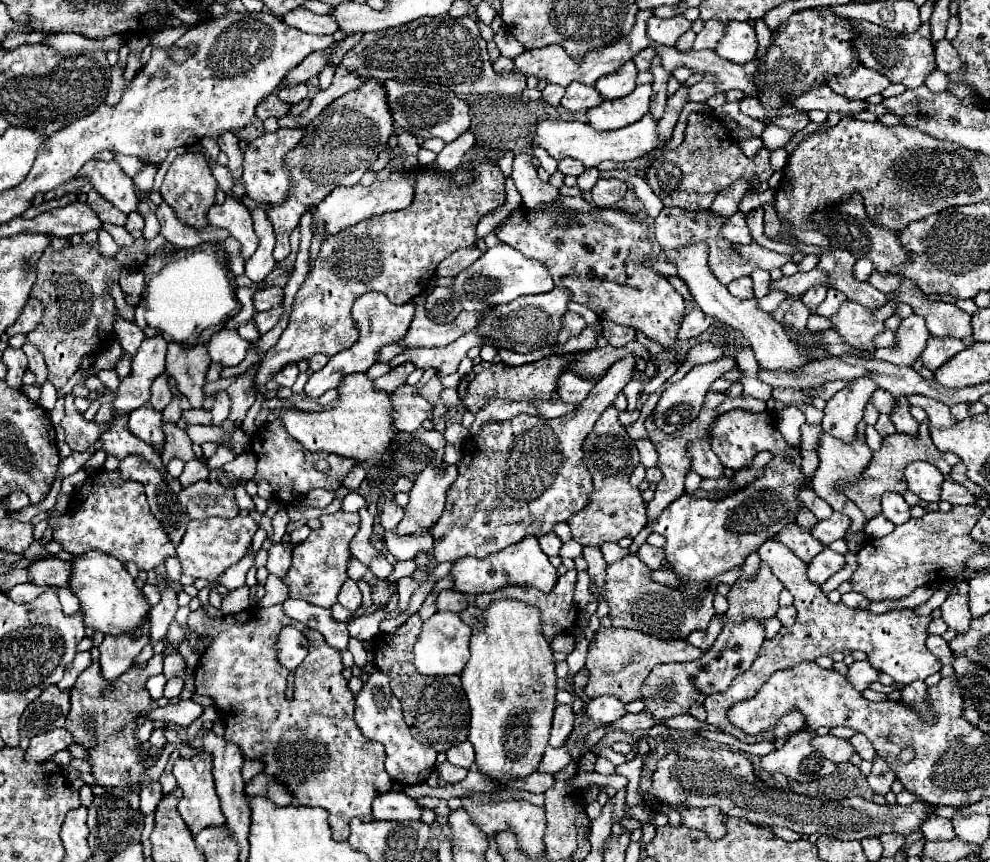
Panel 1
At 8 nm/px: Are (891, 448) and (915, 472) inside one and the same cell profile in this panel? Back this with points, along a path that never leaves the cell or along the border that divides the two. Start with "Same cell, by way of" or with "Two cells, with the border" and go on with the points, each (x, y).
Two cells, with the border (908, 490), (908, 482), (904, 471), (910, 463), (915, 463), (916, 461), (930, 462), (945, 476)

